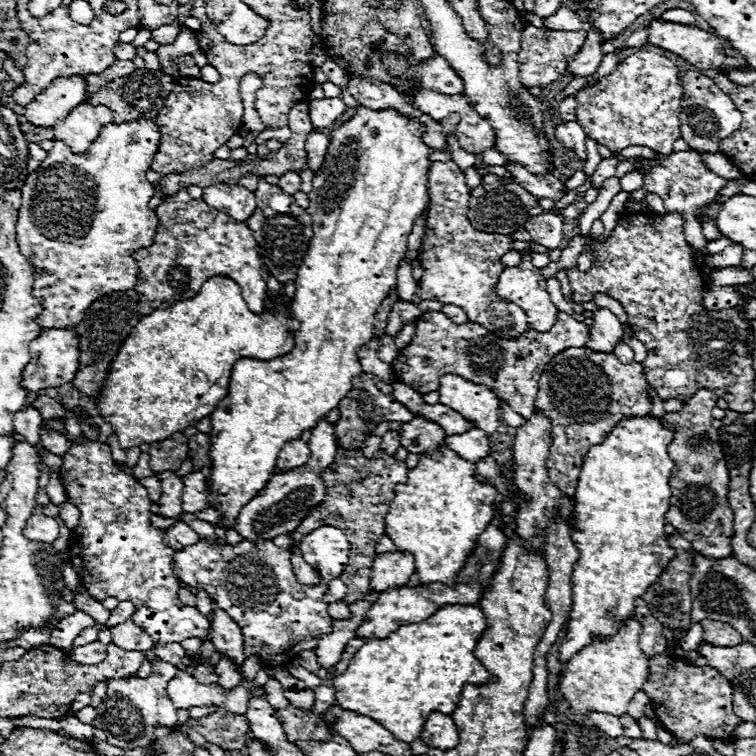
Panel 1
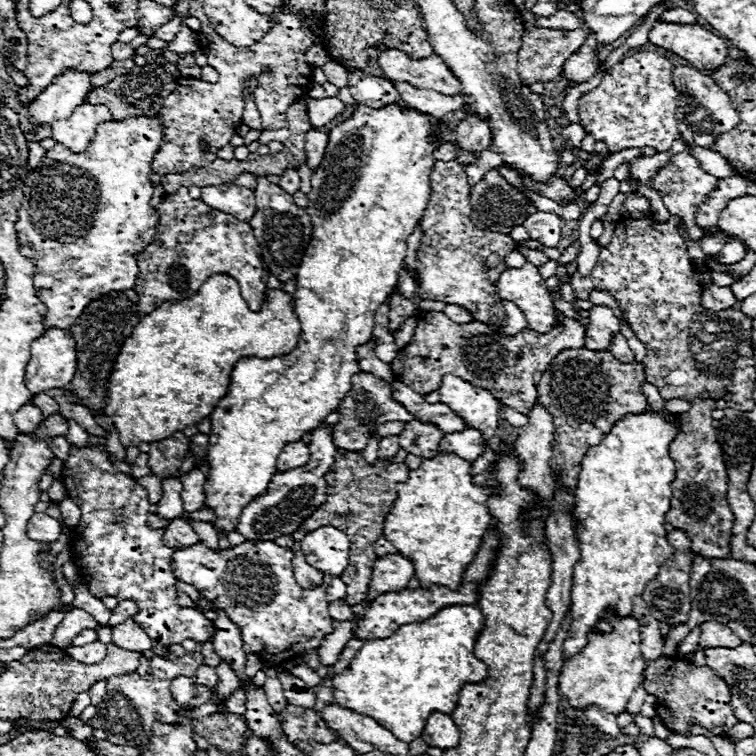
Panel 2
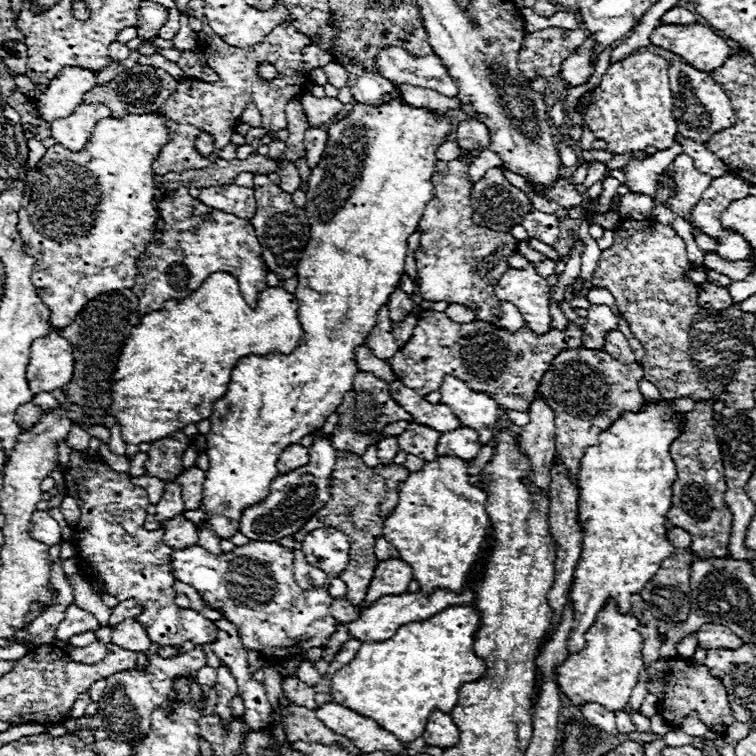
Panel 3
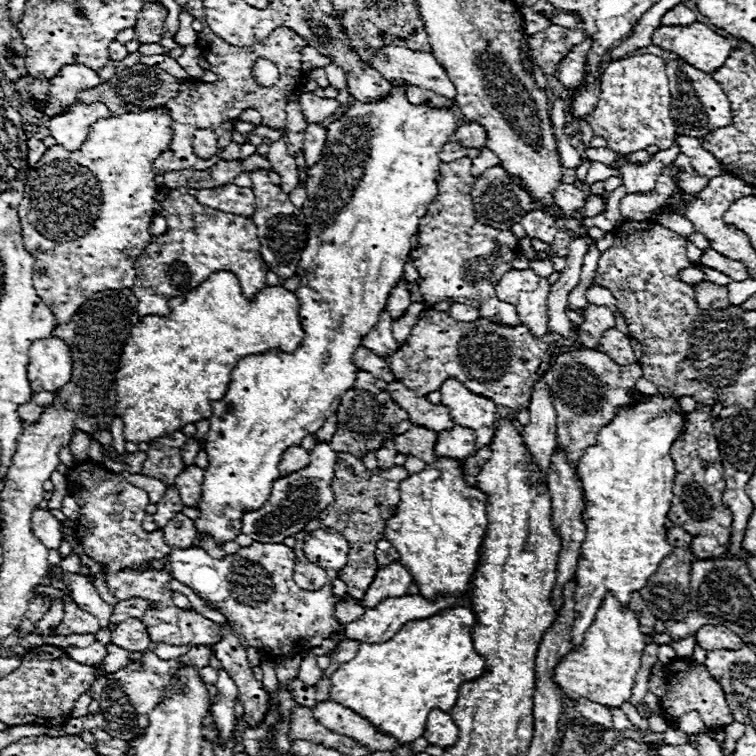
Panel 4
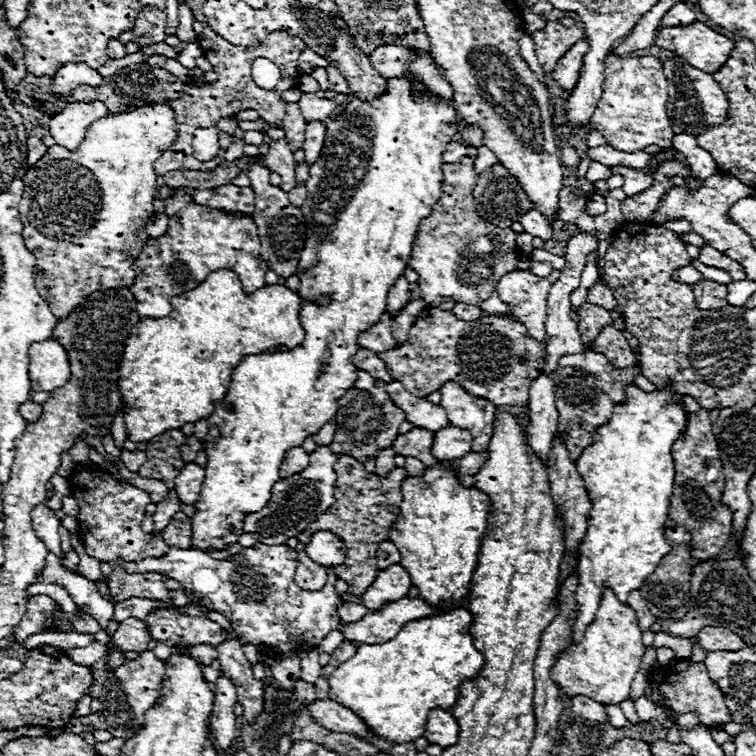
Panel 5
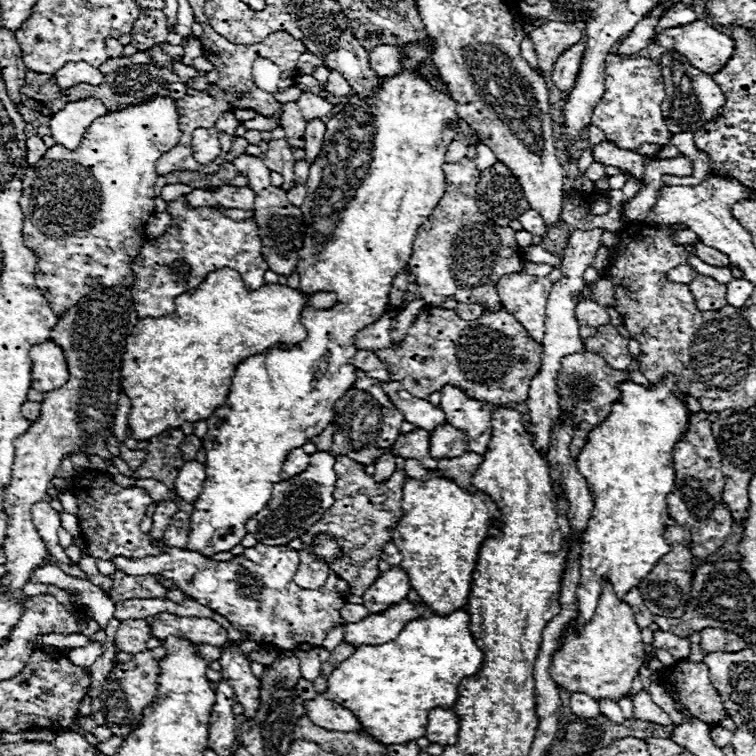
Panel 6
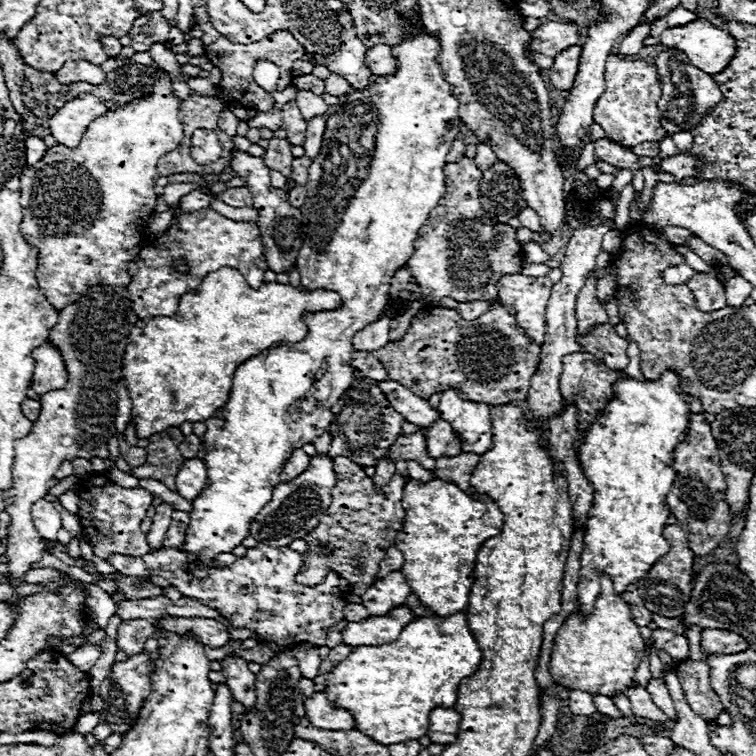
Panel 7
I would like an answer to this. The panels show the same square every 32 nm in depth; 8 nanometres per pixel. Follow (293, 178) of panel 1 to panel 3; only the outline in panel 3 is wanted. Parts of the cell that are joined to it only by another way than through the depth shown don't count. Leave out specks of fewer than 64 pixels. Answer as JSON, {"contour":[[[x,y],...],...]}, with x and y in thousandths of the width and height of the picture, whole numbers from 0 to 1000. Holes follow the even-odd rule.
{"contour":[[[378,214],[373,228],[370,228],[370,249],[376,249],[376,254],[386,257],[397,249],[397,233],[394,233],[394,222],[386,214]]]}

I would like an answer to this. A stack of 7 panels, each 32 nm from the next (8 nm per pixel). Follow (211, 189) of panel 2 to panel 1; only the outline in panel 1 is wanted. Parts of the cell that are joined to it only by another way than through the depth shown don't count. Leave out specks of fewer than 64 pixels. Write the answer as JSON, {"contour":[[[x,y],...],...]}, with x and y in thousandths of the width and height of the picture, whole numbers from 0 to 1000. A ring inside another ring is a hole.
{"contour":[[[291,243],[291,246],[275,246],[270,249],[267,265],[286,275],[288,280],[296,280],[307,286],[310,291],[328,291],[333,280],[339,278],[336,254],[312,246],[312,243]]]}

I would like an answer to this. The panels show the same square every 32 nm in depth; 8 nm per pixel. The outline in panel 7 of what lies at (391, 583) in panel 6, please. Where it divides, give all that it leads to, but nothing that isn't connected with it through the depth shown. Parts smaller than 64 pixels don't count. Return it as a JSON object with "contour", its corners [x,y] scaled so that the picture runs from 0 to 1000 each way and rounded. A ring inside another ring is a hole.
{"contour":[[[521,754],[511,759],[508,765],[497,767],[479,788],[479,799],[487,804],[489,812],[505,815],[516,810],[521,802],[529,802],[537,796],[542,786],[542,775],[537,770],[537,762],[532,754]]]}

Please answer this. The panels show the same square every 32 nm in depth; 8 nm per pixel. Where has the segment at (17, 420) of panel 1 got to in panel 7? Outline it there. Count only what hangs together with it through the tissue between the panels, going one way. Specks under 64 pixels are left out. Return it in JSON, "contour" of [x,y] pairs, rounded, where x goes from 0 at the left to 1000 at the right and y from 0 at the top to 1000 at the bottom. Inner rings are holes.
{"contour":[[[34,526],[32,534],[29,534],[29,545],[32,545],[32,550],[37,550],[37,556],[45,558],[50,553],[50,548],[53,548],[53,532]]]}

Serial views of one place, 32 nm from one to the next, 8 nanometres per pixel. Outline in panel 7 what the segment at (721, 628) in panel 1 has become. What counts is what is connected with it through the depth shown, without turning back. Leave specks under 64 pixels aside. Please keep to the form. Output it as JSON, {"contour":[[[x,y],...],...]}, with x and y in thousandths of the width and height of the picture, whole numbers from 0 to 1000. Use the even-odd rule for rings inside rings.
{"contour":[[[950,831],[929,833],[931,865],[974,865],[987,857],[989,857],[989,849],[966,833],[950,833]]]}

